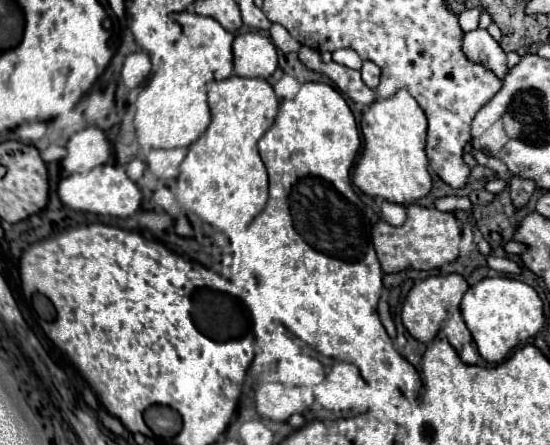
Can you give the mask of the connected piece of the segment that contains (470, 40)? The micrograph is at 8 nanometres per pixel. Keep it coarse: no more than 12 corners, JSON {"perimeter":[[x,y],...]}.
{"perimeter":[[488,30],[464,34],[462,50],[498,78],[508,72],[506,54]]}

